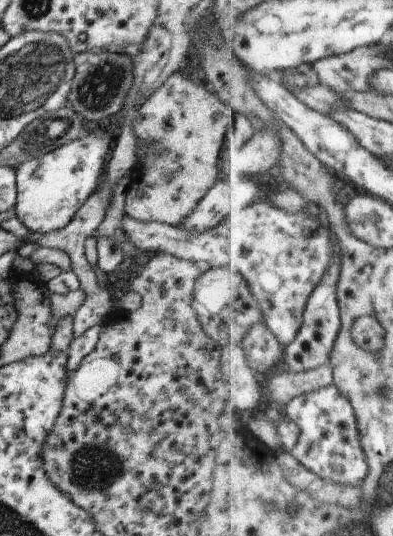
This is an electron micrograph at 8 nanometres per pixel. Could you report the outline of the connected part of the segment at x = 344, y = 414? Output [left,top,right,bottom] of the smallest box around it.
[285,384,369,487]

